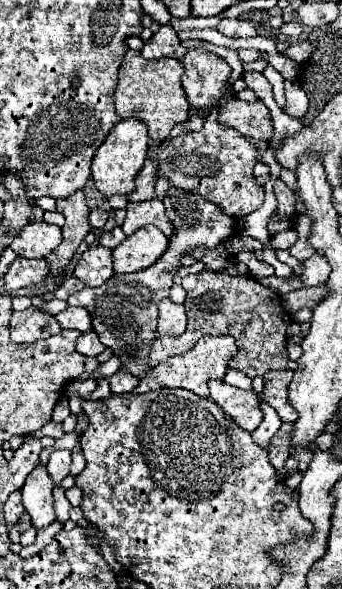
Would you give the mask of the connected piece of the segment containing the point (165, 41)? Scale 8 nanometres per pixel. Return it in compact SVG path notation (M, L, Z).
M161 26L161 30L157 34L153 34L153 38L149 42L145 42L141 54L147 60L157 60L163 56L171 56L181 60L185 56L187 48L181 44L181 40L177 38L177 32L173 30L173 26Z

